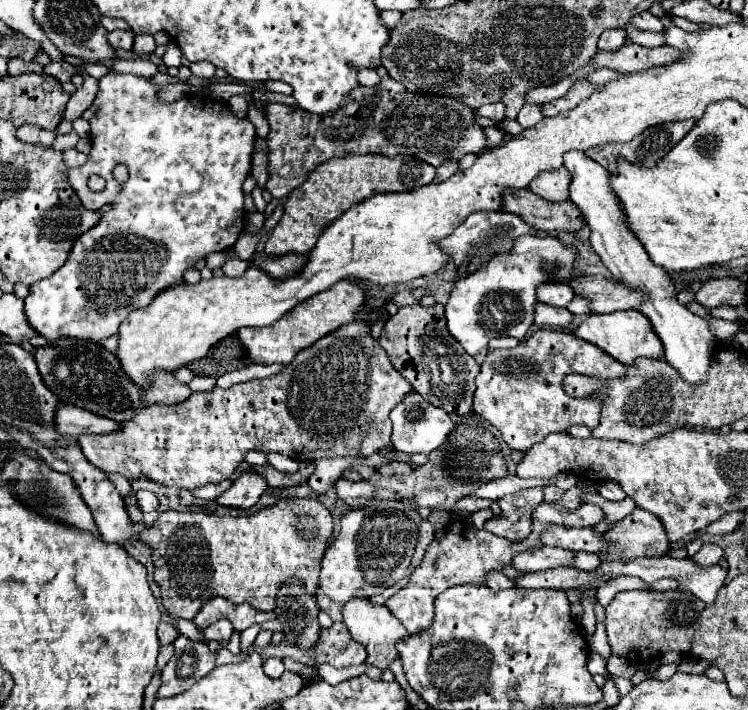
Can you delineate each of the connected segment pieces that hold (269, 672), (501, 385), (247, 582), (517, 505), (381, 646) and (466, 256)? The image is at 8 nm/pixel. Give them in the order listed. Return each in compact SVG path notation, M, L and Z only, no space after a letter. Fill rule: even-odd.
M270 657L264 662L264 672L266 672L266 676L270 676L272 679L281 677L284 671L283 661L277 657Z
M536 330L512 350L488 350L476 376L474 412L496 426L506 444L520 452L526 452L552 432L564 432L578 424L596 428L600 404L564 394L562 380L566 374L590 374L608 380L624 376L624 364L574 334Z
M282 498L280 504L262 508L250 516L220 518L204 512L160 512L158 520L146 530L138 532L138 540L148 544L152 550L152 562L156 566L154 580L162 592L162 604L170 616L192 620L206 600L224 596L232 604L248 602L260 612L272 612L276 606L278 588L292 576L302 578L308 592L314 594L318 588L320 560L332 534L332 516L328 508L316 498Z
M530 488L520 490L508 498L500 498L502 514L498 516L498 526L486 526L486 530L494 532L496 536L508 540L522 540L530 534L530 516L532 510L542 502L542 490Z
M370 598L348 600L348 604L342 606L342 616L344 616L344 624L350 630L352 638L366 648L368 652L366 664L372 664L376 668L388 668L390 662L398 654L396 642L408 636L408 630L404 628L404 624L400 624L400 620L396 620L396 616L392 616L392 612L388 612L384 604L374 604Z
M472 212L460 226L454 228L450 236L440 240L440 250L448 252L448 256L454 260L456 266L460 266L464 260L474 262L486 262L496 254L504 254L512 248L514 240L520 238L522 234L530 234L534 228L530 224L524 224L520 216L510 214L510 212Z

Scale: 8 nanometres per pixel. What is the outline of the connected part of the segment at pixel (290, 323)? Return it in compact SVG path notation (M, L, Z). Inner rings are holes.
M344 280L340 284L334 284L330 290L320 292L320 294L308 298L306 302L298 304L292 312L288 312L284 318L280 318L272 326L240 328L238 330L238 338L244 344L248 356L252 358L252 362L264 364L264 366L270 366L270 364L290 364L298 350L304 350L304 348L312 346L318 338L326 336L334 328L352 322L354 316L356 316L356 310L364 302L364 298L366 298L364 292L356 284L352 284L350 280Z

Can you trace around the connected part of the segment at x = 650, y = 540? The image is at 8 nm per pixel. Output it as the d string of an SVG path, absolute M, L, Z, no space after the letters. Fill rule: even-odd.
M644 510L644 518L626 516L616 524L610 524L604 532L608 550L600 554L600 560L634 560L634 558L662 558L670 542L658 516Z

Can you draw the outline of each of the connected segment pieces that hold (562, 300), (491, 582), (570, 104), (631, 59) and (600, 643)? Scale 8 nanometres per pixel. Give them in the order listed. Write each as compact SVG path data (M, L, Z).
M560 282L560 284L540 284L536 294L538 294L540 302L550 304L550 306L562 306L562 308L574 298L574 292L572 292L572 288L566 282Z
M488 572L488 576L484 576L486 586L492 590L504 590L504 588L514 588L514 582L510 578L506 578L502 572Z
M578 80L572 84L572 88L558 100L552 100L548 104L544 104L544 116L556 116L560 112L566 112L566 110L572 110L574 106L578 106L584 98L588 98L592 92L600 90L600 86L596 84L590 84L586 80Z
M624 44L616 52L604 52L598 50L596 56L590 60L592 68L610 68L616 72L640 72L648 70L652 66L668 64L678 58L678 52L670 46L660 46L660 48L644 48L638 44Z
M596 604L594 610L596 610L598 624L596 624L596 632L590 636L590 650L608 658L610 656L610 644L608 644L608 636L606 636L606 612L600 604Z

